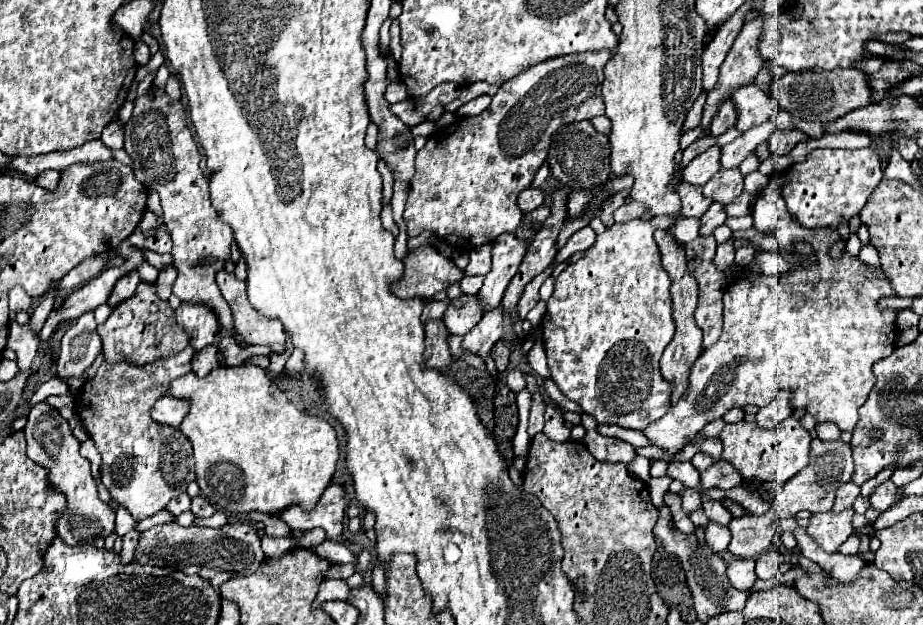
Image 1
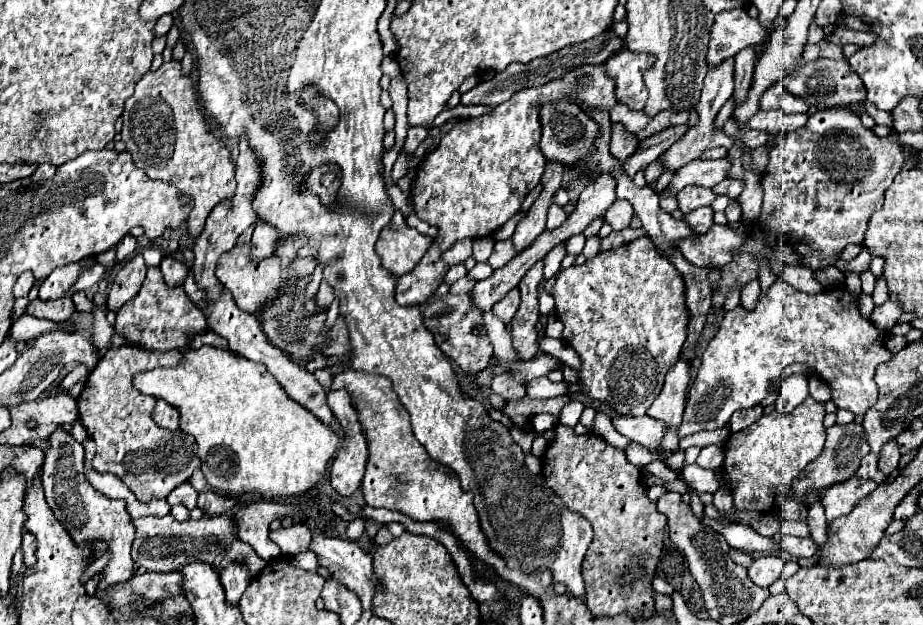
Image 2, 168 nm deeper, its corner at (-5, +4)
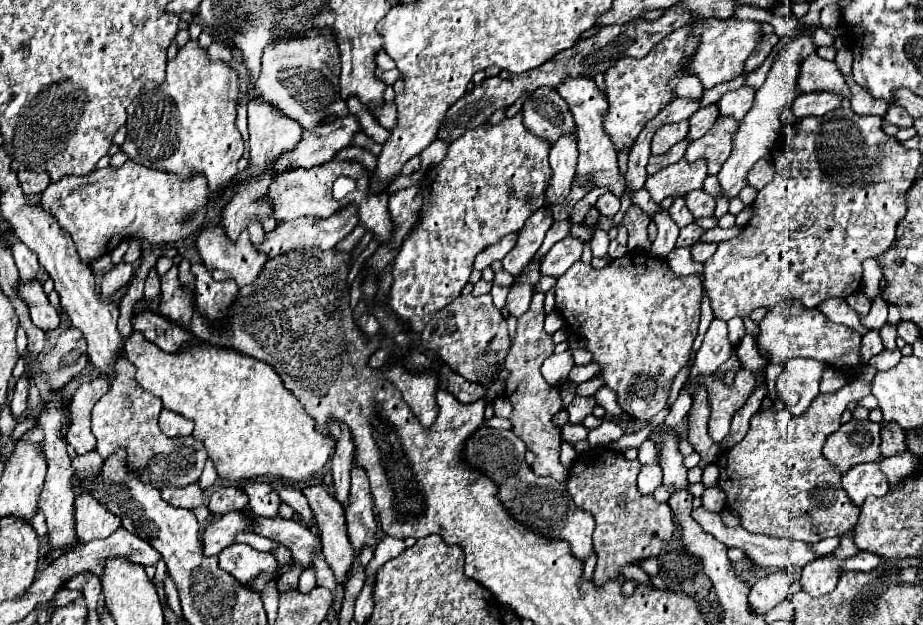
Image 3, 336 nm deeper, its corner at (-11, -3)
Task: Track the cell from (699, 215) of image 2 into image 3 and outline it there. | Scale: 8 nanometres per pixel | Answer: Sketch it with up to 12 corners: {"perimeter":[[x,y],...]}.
{"perimeter":[[699,224],[681,228],[677,246],[693,246],[705,230]]}

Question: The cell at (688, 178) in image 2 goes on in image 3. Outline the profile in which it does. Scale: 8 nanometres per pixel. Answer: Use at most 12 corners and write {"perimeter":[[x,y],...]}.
{"perimeter":[[677,196],[669,208],[679,228],[695,220],[685,206],[685,196]]}

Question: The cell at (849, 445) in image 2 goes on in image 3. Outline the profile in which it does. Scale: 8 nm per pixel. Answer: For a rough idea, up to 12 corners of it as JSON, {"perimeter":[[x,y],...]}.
{"perimeter":[[849,420],[823,456],[839,474],[881,456],[877,422]]}

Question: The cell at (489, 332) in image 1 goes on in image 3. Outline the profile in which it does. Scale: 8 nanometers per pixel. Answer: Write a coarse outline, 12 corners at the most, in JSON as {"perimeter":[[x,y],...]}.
{"perimeter":[[513,286],[507,310],[519,318],[527,312],[533,286]]}

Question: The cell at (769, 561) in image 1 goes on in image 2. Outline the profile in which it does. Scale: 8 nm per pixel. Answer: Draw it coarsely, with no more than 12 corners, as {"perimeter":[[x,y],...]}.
{"perimeter":[[765,555],[749,567],[757,587],[781,577],[785,559]]}

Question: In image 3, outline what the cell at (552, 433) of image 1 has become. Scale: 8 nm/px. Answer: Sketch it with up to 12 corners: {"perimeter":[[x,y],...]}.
{"perimeter":[[535,292],[505,358],[513,432],[539,476],[567,480],[559,462],[559,388],[539,372],[553,354]]}

